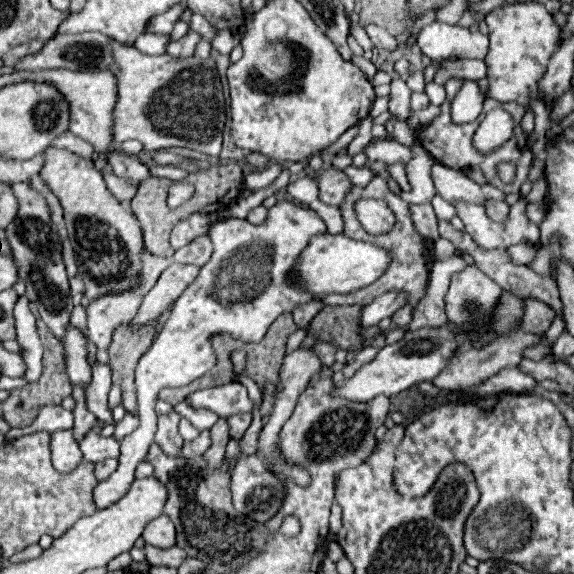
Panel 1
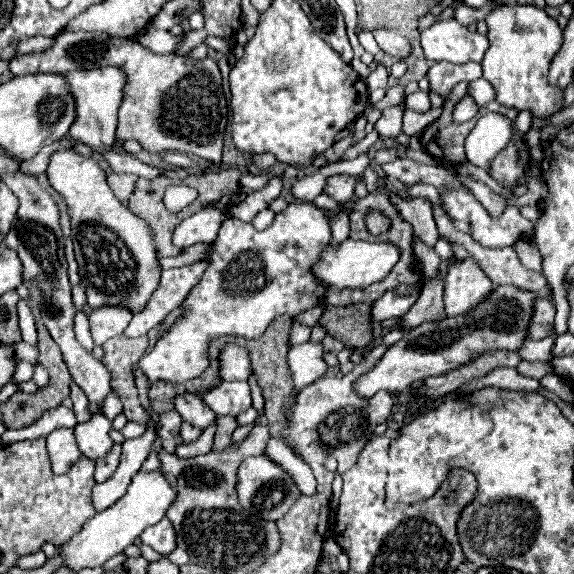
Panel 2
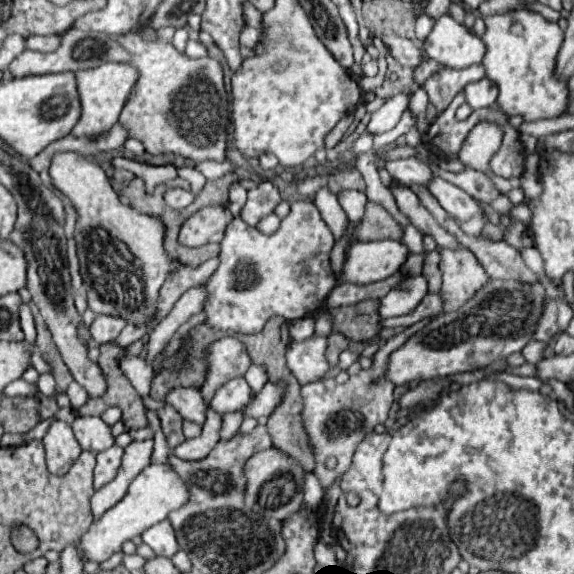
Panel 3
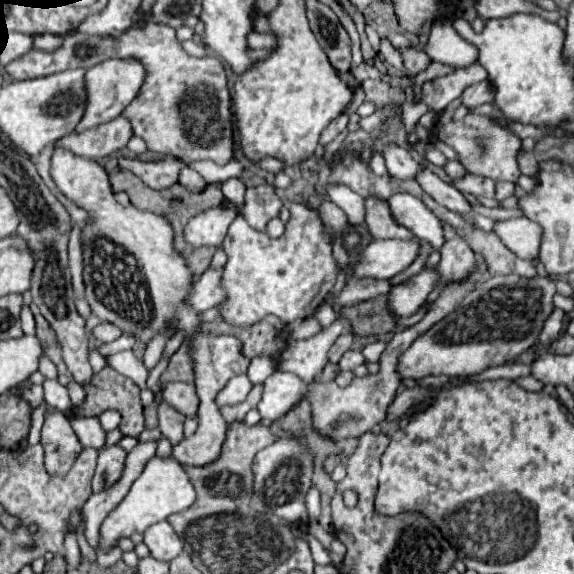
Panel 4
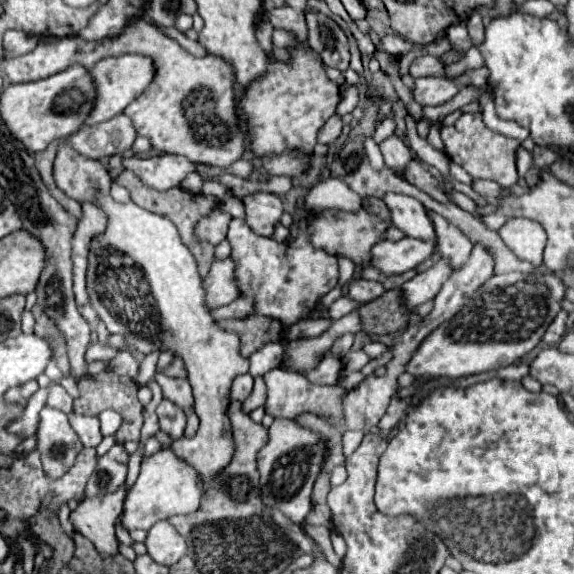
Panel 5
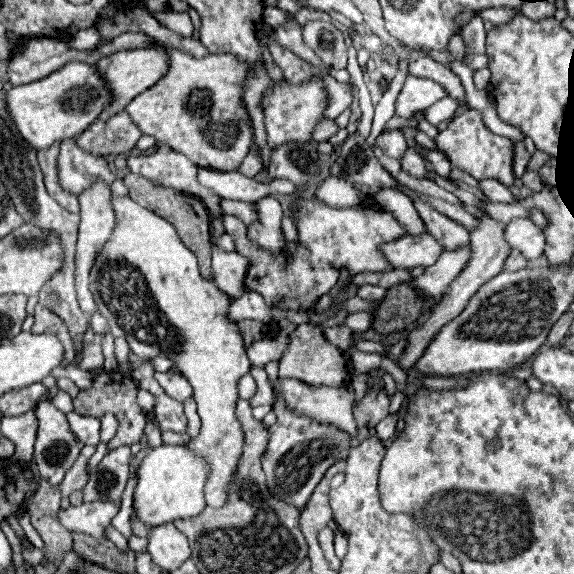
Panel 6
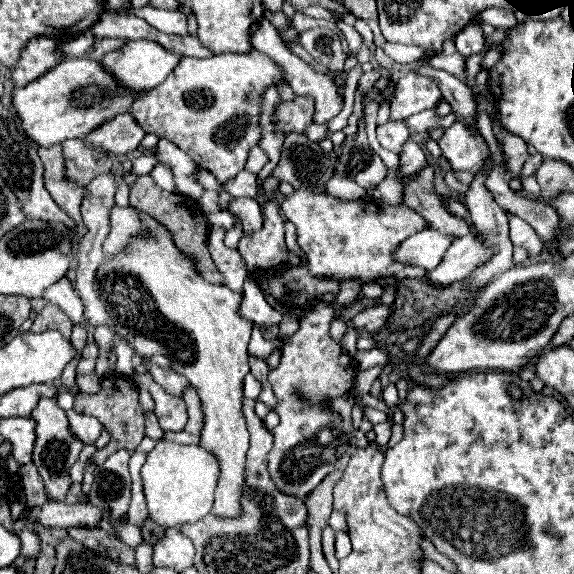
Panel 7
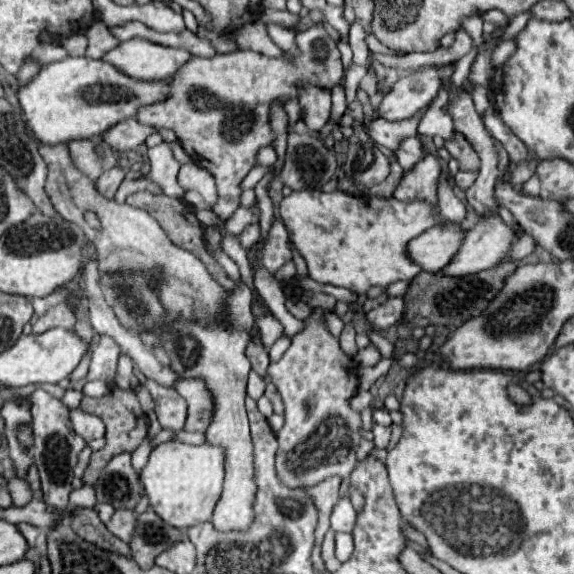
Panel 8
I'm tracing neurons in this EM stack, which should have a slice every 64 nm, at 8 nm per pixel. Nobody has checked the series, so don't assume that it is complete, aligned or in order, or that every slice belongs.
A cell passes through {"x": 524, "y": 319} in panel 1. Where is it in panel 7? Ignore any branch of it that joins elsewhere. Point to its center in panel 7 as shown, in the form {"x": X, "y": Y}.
{"x": 568, "y": 330}

